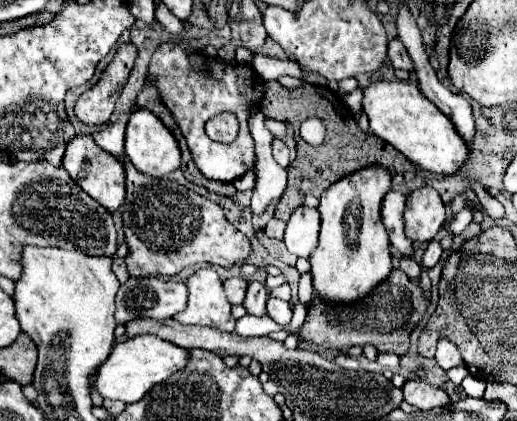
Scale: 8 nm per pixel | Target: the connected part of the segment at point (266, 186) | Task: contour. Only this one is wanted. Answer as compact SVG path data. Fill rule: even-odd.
M255 110L253 116L249 116L249 128L255 140L255 152L257 152L255 188L251 198L251 210L255 214L261 214L271 204L271 200L283 194L287 186L287 172L279 164L275 164L271 156L273 134L265 128L263 122L265 122L265 116L261 110Z

